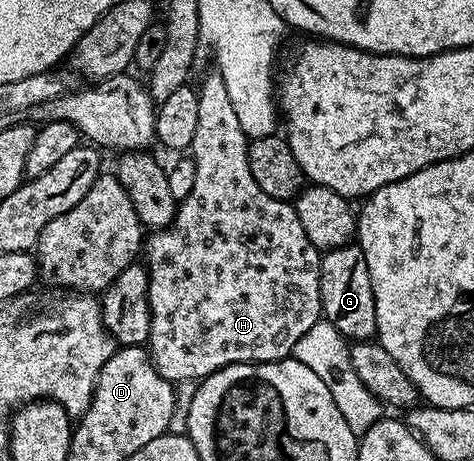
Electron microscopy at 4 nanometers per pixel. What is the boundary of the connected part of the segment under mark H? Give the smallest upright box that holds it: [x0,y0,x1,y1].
[145,72,321,384]

